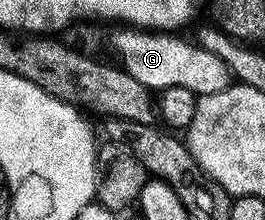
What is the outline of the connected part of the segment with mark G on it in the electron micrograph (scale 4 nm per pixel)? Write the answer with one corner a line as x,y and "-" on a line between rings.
146,31
140,41
124,41
124,53
119,56
122,67
138,83
158,93
170,88
185,88
201,98
218,95
233,85
233,73
222,59
180,37
183,36

